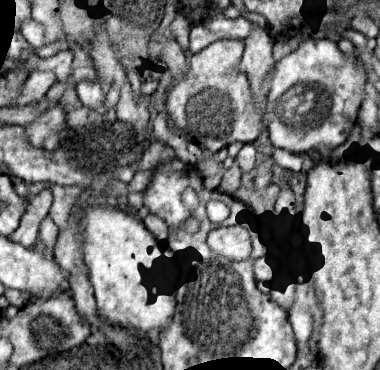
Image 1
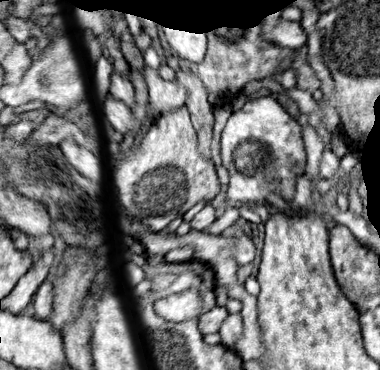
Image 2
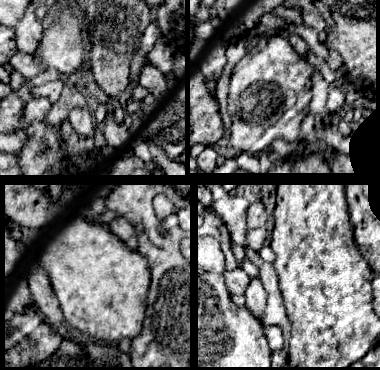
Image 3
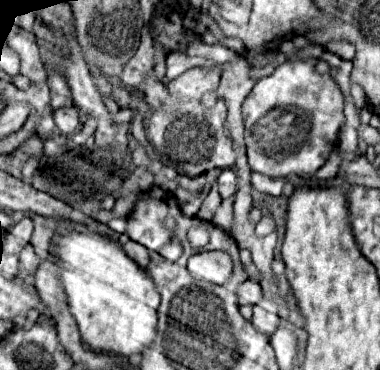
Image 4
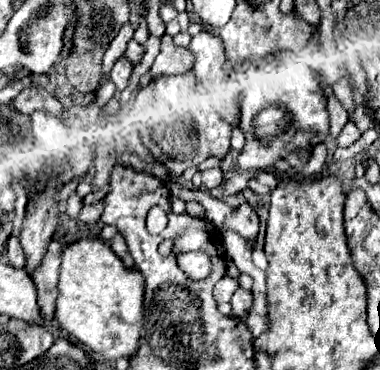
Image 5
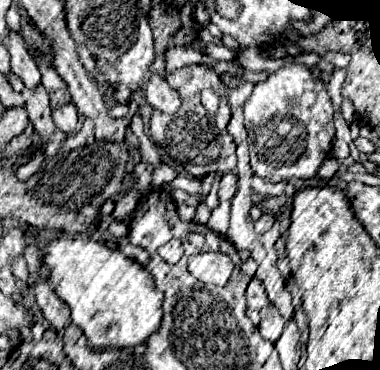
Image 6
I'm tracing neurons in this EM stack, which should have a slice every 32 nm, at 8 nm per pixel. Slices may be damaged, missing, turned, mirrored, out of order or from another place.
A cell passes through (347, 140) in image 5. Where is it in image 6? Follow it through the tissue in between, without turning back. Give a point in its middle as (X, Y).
(365, 146)

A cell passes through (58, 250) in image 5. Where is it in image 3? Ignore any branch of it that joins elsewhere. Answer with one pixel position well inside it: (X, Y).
(45, 299)

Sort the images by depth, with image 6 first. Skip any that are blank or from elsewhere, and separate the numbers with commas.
6, 4, 1, 3, 2, 5

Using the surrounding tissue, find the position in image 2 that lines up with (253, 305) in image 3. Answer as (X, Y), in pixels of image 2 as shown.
(229, 340)

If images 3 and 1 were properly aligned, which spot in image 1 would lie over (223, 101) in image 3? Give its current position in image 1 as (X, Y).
(265, 98)

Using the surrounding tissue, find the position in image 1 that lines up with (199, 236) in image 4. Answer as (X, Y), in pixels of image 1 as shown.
(219, 210)

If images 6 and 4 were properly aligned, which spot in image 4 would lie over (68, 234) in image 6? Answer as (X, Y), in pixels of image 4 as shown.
(76, 226)

